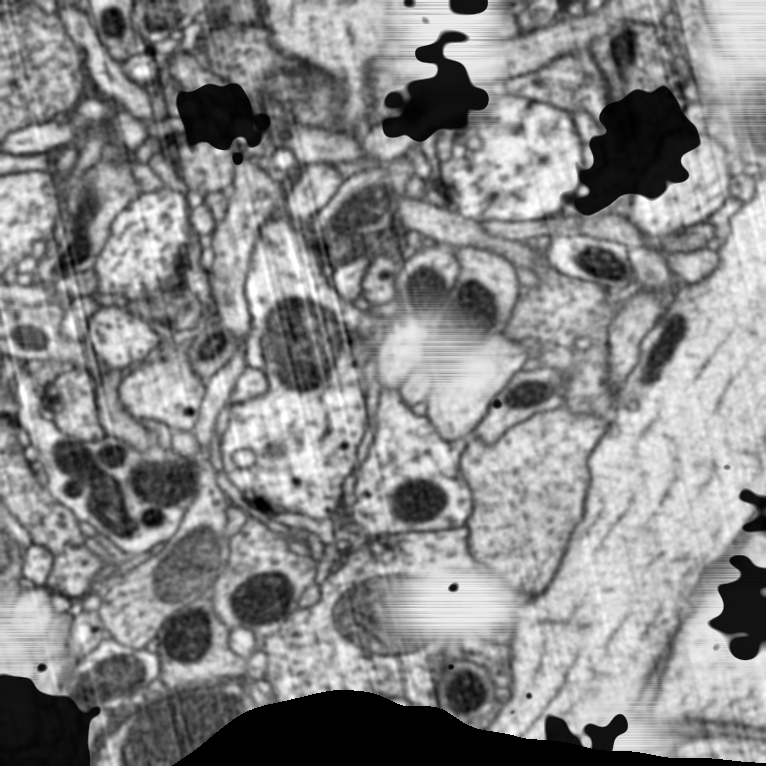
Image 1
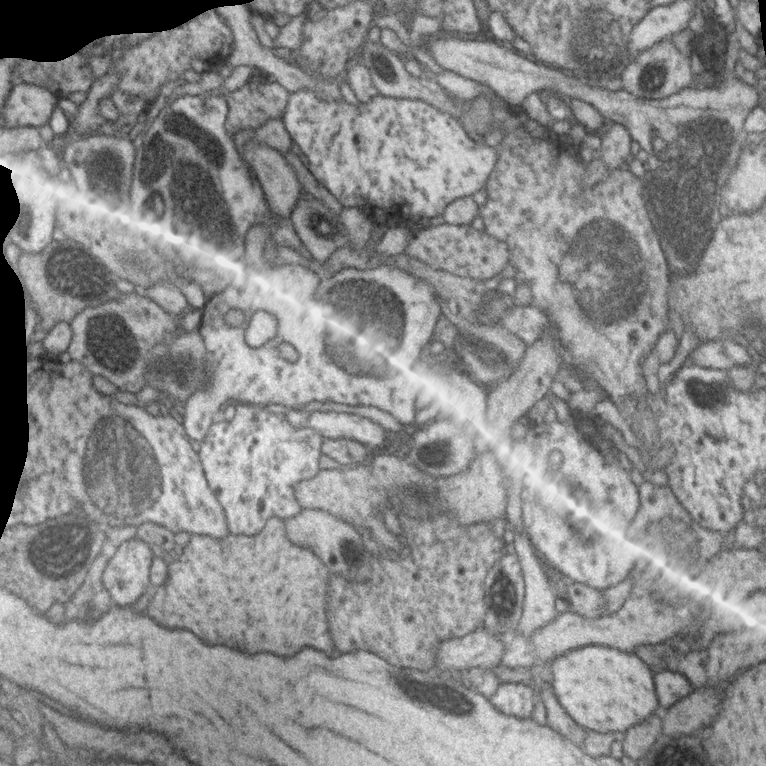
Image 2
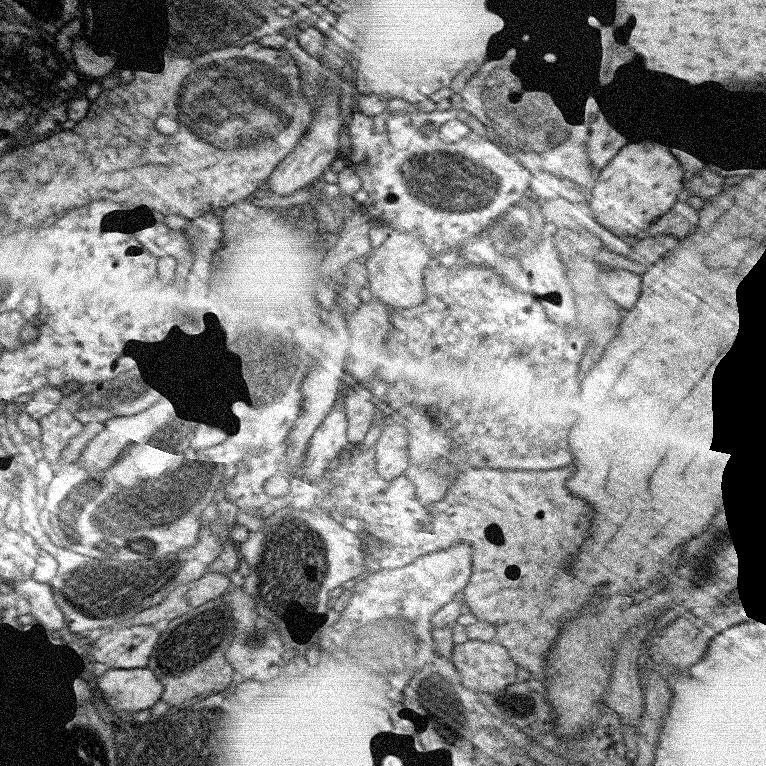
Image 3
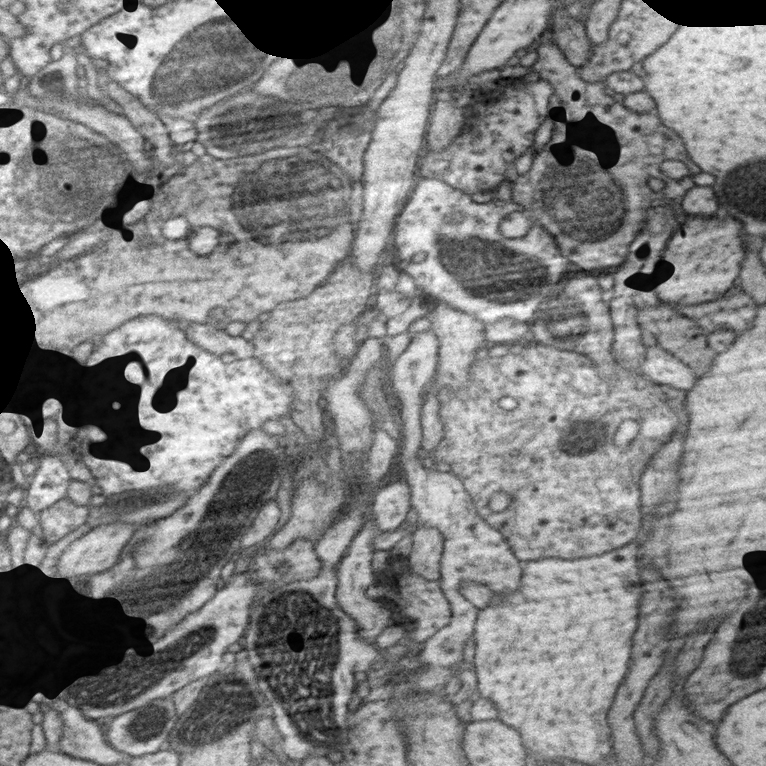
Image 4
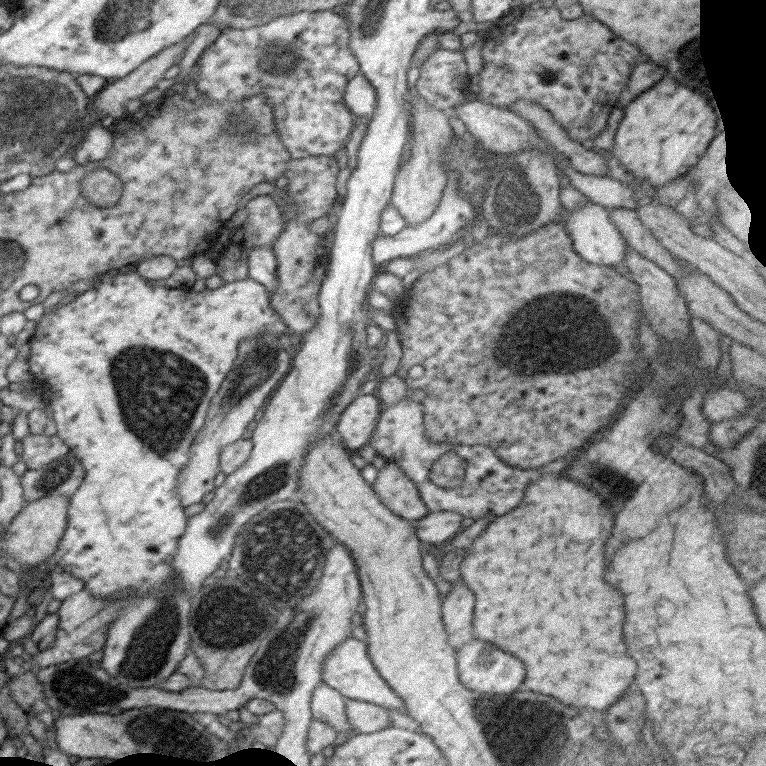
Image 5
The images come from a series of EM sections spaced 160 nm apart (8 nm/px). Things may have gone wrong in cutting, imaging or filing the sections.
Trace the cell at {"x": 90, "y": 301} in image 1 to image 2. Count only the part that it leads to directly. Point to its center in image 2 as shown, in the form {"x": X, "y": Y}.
{"x": 247, "y": 50}

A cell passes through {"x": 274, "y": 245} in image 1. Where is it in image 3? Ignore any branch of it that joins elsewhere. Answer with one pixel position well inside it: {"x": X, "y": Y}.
{"x": 262, "y": 359}

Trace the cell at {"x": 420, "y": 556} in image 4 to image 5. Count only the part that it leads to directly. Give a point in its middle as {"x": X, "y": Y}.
{"x": 400, "y": 496}

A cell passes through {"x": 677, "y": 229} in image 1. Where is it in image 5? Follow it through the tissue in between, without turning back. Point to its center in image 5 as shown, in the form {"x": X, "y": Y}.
{"x": 664, "y": 133}

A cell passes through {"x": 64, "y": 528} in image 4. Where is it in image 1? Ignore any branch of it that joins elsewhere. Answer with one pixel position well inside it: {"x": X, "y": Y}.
{"x": 73, "y": 396}

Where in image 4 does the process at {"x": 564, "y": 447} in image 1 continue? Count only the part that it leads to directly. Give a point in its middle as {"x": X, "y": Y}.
{"x": 551, "y": 656}

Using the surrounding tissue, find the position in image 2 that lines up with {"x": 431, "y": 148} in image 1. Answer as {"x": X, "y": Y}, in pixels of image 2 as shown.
{"x": 569, "y": 425}

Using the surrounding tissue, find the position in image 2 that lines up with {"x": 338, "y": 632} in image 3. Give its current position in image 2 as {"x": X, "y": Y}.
{"x": 127, "y": 419}

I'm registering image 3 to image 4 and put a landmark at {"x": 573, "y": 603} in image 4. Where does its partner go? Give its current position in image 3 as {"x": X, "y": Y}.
{"x": 523, "y": 518}

